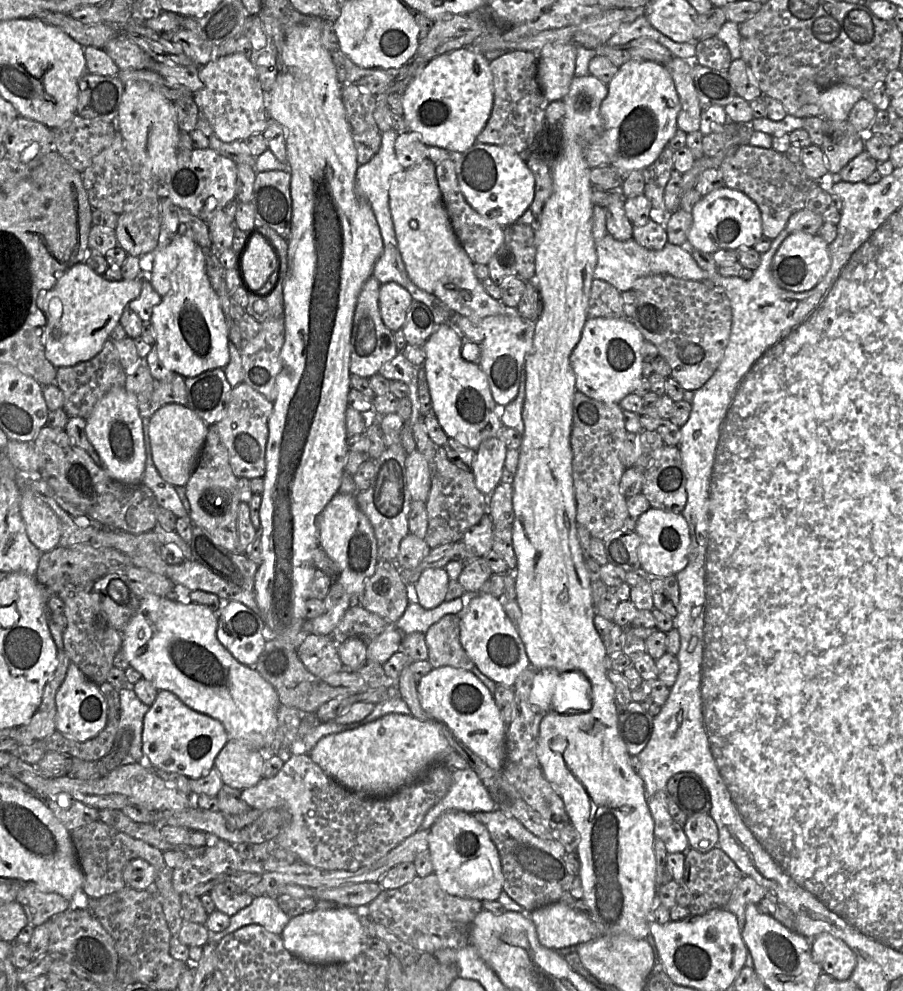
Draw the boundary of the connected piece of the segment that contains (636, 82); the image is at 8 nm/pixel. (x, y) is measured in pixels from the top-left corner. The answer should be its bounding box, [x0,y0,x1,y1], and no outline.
[600,60,681,176]

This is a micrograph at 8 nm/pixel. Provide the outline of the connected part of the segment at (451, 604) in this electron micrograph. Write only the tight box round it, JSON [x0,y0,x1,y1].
[395,598,463,636]

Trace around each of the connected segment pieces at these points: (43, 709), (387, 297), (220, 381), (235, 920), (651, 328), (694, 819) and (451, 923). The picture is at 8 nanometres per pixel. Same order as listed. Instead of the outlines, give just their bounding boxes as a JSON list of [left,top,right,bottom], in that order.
[[10,650,71,744],[379,282,413,332],[185,368,232,426],[209,896,290,943],[627,274,732,391],[684,814,718,853],[355,873,482,954]]

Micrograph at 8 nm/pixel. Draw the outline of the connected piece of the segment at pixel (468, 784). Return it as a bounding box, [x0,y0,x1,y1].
[440,768,497,815]

